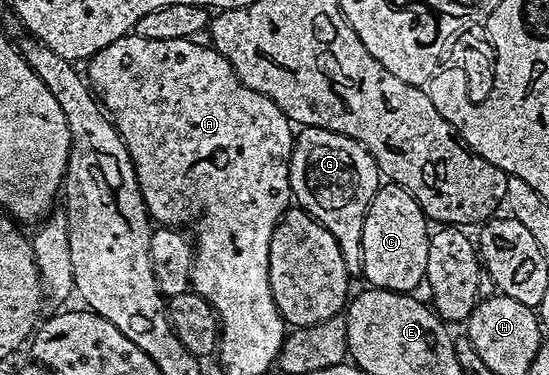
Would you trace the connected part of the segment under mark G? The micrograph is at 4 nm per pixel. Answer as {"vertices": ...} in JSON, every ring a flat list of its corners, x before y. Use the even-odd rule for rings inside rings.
{"vertices":[[304,128,301,133,301,136,299,133,295,137,292,153,288,156,288,190,291,199,299,211,318,221,331,234,333,244,336,244,340,251,343,267,347,268,349,273,359,273,364,215,368,212,368,203,382,186,380,171,376,169,376,163,362,145,342,134,325,128]]}

